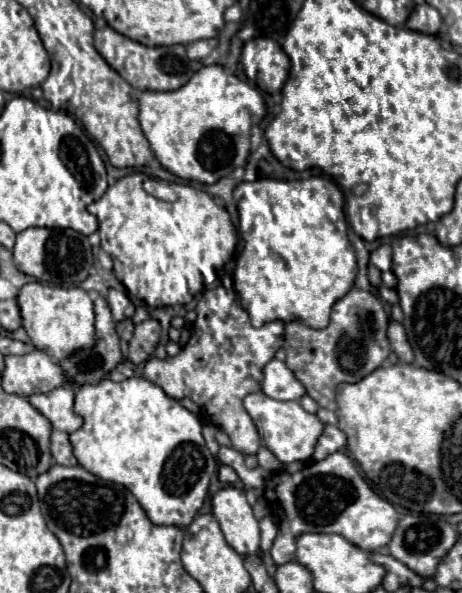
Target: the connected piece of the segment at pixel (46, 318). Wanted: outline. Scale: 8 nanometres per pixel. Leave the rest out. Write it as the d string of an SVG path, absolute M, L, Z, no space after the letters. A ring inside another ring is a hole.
M30 282L18 296L22 326L38 350L48 352L56 362L64 362L78 350L96 346L96 312L94 302L82 288L52 288L40 282Z

